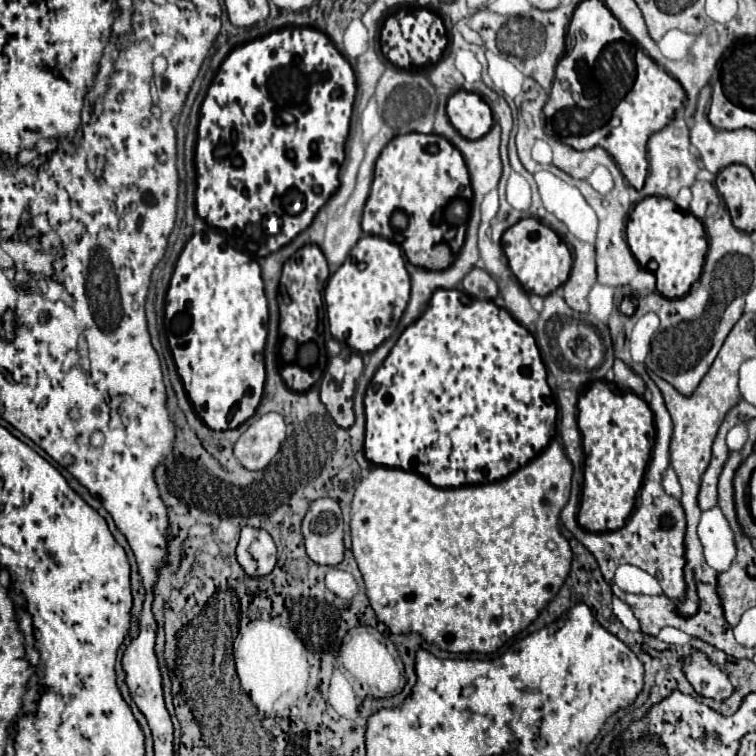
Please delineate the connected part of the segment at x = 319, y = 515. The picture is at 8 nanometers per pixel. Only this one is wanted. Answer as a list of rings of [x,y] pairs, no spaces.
[[[316,499],[316,503],[312,503],[304,517],[302,533],[306,539],[306,553],[314,563],[334,567],[344,559],[344,519],[334,499]]]

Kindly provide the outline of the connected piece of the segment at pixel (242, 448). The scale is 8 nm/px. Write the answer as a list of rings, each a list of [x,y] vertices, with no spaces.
[[[266,413],[240,435],[238,443],[234,445],[234,455],[246,469],[264,469],[280,451],[284,437],[284,419],[276,413]]]

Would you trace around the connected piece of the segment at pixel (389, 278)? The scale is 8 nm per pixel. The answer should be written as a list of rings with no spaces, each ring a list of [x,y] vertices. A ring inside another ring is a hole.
[[[366,235],[356,243],[350,257],[326,285],[326,315],[330,333],[348,347],[360,353],[370,353],[390,337],[408,305],[408,299],[410,275],[406,271],[402,249],[384,237]],[[360,261],[366,263],[364,271],[358,269]]]

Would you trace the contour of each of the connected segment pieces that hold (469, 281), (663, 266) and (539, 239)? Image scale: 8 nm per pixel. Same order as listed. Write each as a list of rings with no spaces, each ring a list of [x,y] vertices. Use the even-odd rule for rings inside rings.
[[[474,267],[462,281],[462,287],[468,295],[476,297],[476,299],[494,299],[498,295],[498,285],[496,281],[490,277],[488,271]]]
[[[666,197],[642,199],[636,205],[636,209],[630,213],[626,237],[628,237],[630,249],[640,265],[646,265],[652,259],[658,263],[656,287],[664,297],[668,297],[668,299],[682,297],[690,291],[692,283],[698,281],[702,267],[704,267],[706,251],[708,251],[706,231],[698,217],[694,217],[688,211],[682,211],[672,199],[666,199]]]
[[[534,217],[520,219],[514,227],[510,227],[502,235],[502,247],[508,257],[512,273],[520,281],[522,289],[530,295],[546,297],[552,291],[556,291],[570,275],[572,255],[570,255],[568,245],[548,225],[544,225],[542,221],[538,221]]]

